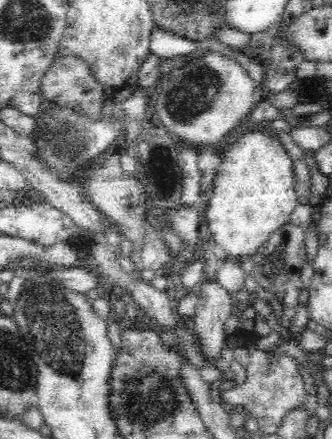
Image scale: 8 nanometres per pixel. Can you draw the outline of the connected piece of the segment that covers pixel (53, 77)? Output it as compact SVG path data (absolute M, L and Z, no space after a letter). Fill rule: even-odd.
M67 57L67 59L59 59L59 61L54 61L54 63L49 67L49 71L45 73L43 79L41 79L41 98L42 100L47 100L53 103L57 103L58 106L75 106L84 113L97 113L99 109L99 103L105 101L105 98L109 93L101 90L97 82L87 75L86 67L80 59L75 59L74 57Z

